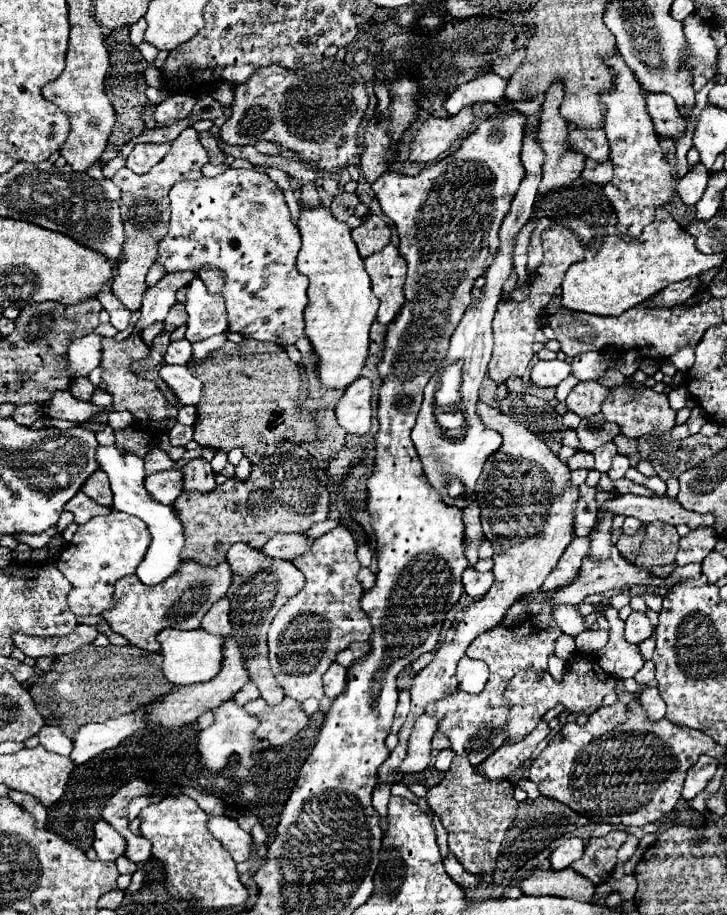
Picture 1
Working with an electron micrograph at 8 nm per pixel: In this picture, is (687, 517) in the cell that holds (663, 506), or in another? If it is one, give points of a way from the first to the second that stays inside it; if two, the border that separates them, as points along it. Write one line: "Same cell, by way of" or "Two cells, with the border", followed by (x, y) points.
Same cell, by way of (675, 511)

